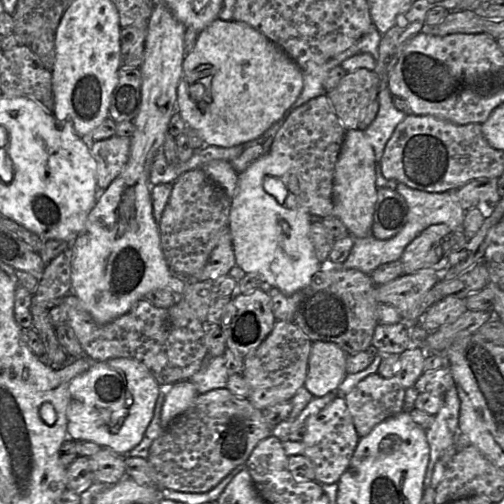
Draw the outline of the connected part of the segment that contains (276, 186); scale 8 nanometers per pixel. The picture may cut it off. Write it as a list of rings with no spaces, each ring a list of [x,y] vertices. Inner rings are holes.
[[[269,152],[252,162],[249,167],[238,175],[238,186],[231,198],[229,214],[229,230],[231,234],[236,266],[243,273],[259,275],[266,287],[276,287],[286,295],[307,288],[313,276],[321,269],[309,237],[310,224],[313,217],[306,207],[289,209],[283,205],[289,191],[286,180],[289,178],[290,163],[281,154]]]

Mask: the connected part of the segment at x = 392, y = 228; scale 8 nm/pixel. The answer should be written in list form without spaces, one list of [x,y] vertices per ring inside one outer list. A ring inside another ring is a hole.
[[[377,189],[372,235],[379,240],[395,236],[404,227],[408,217],[408,205],[396,190]]]

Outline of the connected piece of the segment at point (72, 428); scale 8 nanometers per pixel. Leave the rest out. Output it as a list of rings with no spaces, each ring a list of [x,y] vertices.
[[[115,358],[95,362],[69,384],[67,408],[68,437],[84,440],[128,455],[144,437],[154,414],[160,385],[150,371],[131,358]]]

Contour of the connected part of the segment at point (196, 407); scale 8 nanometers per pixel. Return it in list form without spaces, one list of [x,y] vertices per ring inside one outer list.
[[[227,387],[217,388],[206,393],[198,393],[190,407],[178,416],[168,427],[164,428],[159,437],[153,441],[147,459],[155,470],[156,481],[158,482],[160,488],[167,488],[174,491],[188,493],[204,493],[213,489],[234,468],[241,464],[245,464],[257,444],[272,434],[273,428],[271,428],[265,421],[262,411],[255,408],[248,398],[240,398],[232,394]]]

